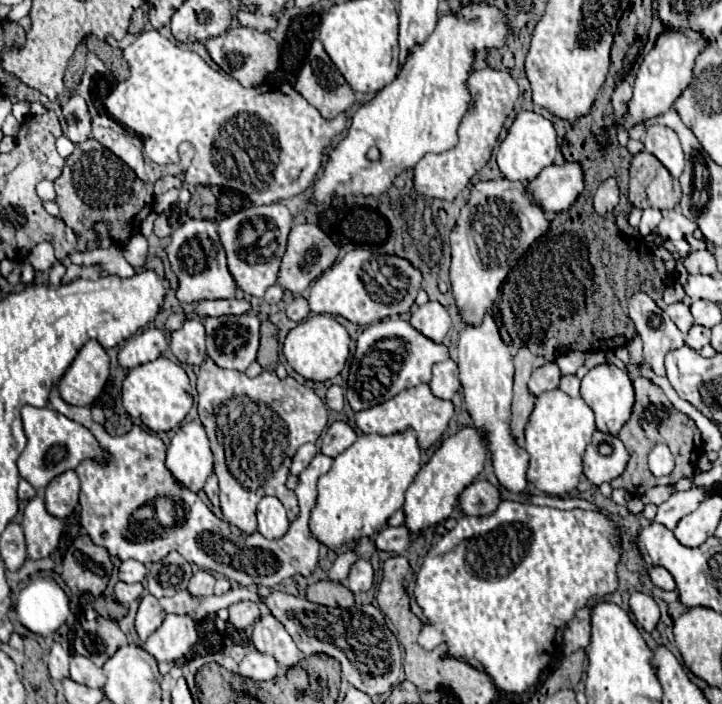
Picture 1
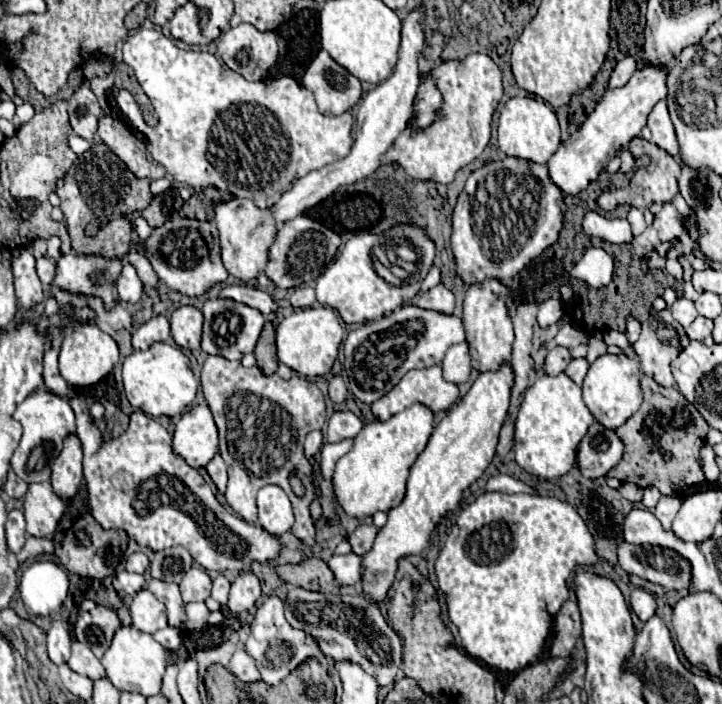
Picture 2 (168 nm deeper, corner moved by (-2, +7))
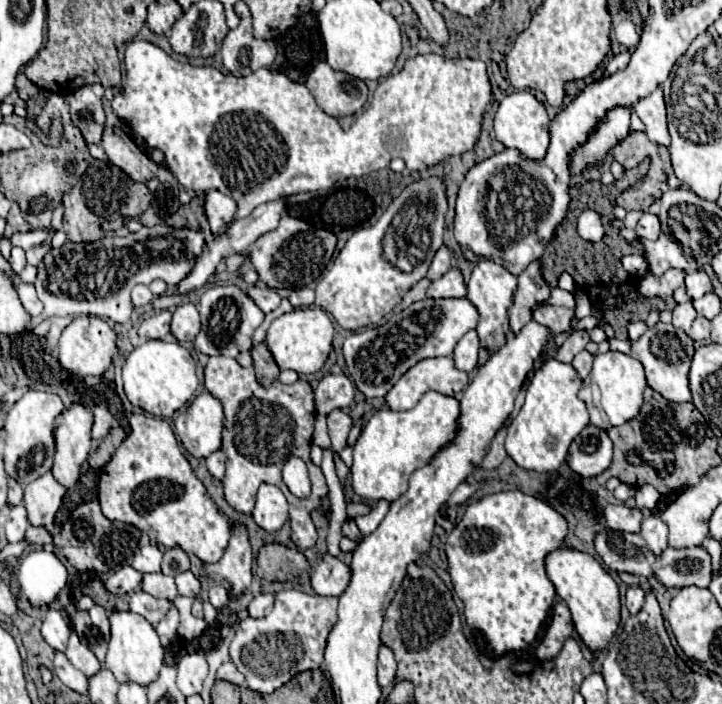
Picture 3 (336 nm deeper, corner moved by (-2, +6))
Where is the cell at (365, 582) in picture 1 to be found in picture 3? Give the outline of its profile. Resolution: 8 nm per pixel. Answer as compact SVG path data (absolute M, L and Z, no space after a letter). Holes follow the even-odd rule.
M324 555L310 573L310 585L316 595L338 597L350 583L350 567L332 555Z

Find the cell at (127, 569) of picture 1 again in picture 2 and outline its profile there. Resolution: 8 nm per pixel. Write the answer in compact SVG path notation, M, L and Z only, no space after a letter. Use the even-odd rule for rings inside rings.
M134 552L134 554L130 554L130 556L126 558L126 570L128 570L128 572L144 574L144 572L148 570L148 566L150 566L150 562L148 562L148 558L146 558L144 552Z

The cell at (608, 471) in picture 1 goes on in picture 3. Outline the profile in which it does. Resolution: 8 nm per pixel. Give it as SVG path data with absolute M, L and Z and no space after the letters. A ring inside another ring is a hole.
M588 425L570 445L568 455L566 455L566 463L570 465L570 469L574 469L574 473L582 475L582 477L596 477L602 471L606 471L610 467L612 461L612 441L608 439L606 431ZM586 439L596 439L596 447L592 453L588 453L584 449L584 441Z

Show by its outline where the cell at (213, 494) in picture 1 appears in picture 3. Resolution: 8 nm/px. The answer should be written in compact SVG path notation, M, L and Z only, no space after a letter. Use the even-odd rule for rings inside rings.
M220 449L206 457L208 471L214 475L214 479L222 479L224 477L224 463L226 463L226 455Z

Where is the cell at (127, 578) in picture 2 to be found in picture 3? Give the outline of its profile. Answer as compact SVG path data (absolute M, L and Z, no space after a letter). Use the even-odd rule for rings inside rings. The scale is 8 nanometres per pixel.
M128 565L128 567L122 567L116 573L112 573L104 581L104 585L114 595L126 595L126 593L132 593L134 589L138 589L140 581L142 581L142 573L138 573L134 567Z

